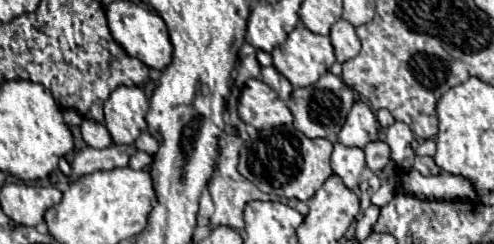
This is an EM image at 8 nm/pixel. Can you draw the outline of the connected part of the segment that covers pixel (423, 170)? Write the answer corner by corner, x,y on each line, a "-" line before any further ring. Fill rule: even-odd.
416,156
412,168
418,170
420,174
426,174
426,176
430,176
430,174
442,174
442,172
444,172
444,170
434,162
432,156

